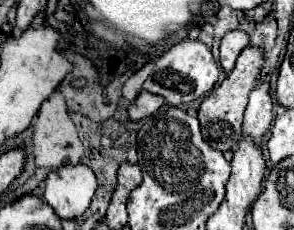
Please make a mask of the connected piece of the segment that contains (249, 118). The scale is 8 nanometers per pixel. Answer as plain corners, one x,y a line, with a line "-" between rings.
261,80
257,82
255,90
249,96
249,106
245,110
243,120
243,134
249,140
261,142
273,122
273,100
269,96
269,86

